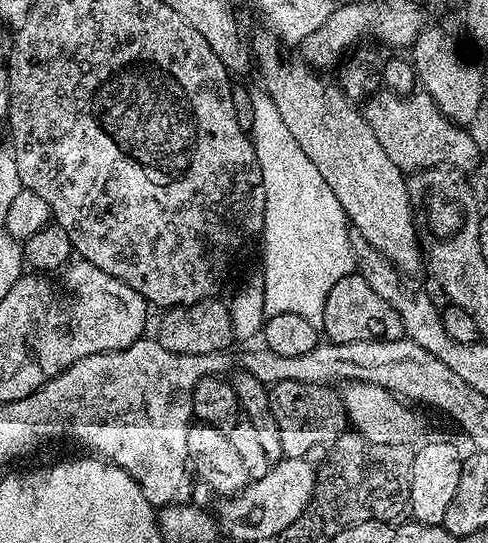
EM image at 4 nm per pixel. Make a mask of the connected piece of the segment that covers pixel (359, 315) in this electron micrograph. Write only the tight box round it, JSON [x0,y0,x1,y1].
[320,274,405,345]

